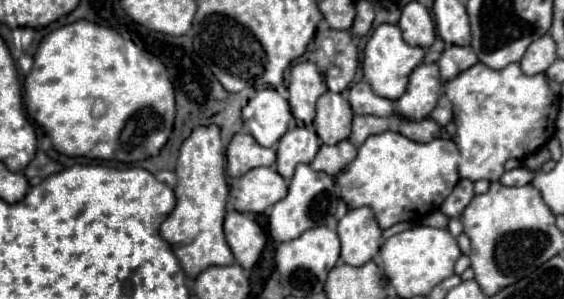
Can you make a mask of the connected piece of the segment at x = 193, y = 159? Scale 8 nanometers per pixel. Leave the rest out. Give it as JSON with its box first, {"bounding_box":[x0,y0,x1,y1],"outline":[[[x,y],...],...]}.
{"bounding_box":[160,125,234,279],"outline":[[[216,125],[198,127],[192,135],[182,143],[178,163],[176,163],[178,185],[176,207],[168,215],[168,219],[160,227],[160,235],[168,239],[178,255],[184,273],[190,279],[196,279],[200,271],[212,265],[232,265],[234,255],[226,243],[222,223],[226,215],[226,199],[228,199],[228,183],[224,169],[224,147],[220,141],[220,129]]]}

